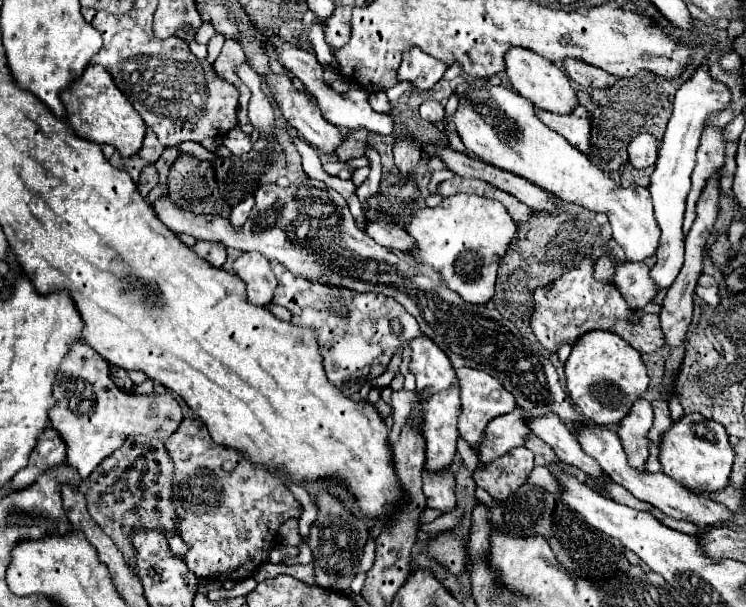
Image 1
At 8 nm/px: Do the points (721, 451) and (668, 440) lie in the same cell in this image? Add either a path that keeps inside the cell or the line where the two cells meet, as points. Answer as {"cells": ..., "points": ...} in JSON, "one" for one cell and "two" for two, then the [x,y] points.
{"cells":"one","points":[[706,461],[673,437]]}

